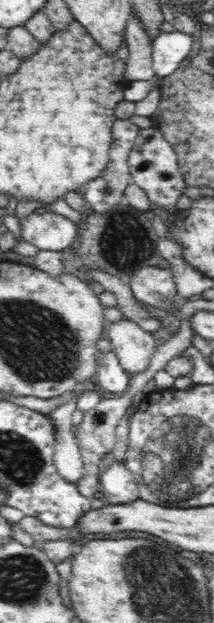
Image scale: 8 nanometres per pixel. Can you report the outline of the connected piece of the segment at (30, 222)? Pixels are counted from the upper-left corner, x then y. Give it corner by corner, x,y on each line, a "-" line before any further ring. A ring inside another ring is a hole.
39,210
25,218
20,224
23,240
37,246
39,250
60,252
70,247
78,238
80,229
76,223
50,210

